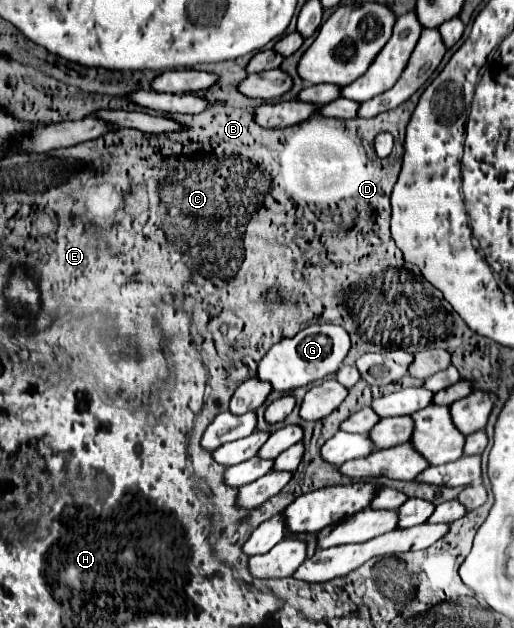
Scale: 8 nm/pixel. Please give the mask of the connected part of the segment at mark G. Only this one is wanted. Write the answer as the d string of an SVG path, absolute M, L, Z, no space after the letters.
M334 323L310 325L296 333L292 339L282 339L268 349L258 365L258 377L270 381L274 391L292 391L296 387L320 381L338 371L350 351L350 335Z

